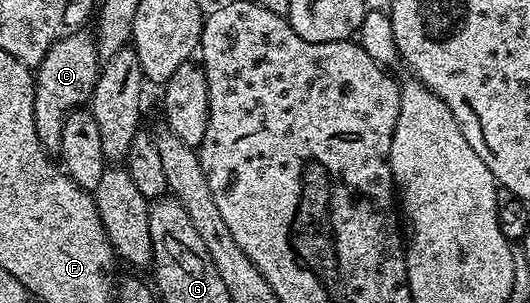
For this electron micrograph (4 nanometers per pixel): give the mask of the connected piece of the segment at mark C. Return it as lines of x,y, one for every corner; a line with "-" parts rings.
92,31
68,32
58,36
35,68
33,82
35,134
39,134
39,142
50,154
57,154
61,151
63,122
70,113
78,111
92,101
99,71
99,57
94,33

